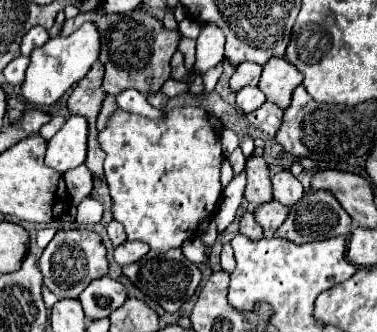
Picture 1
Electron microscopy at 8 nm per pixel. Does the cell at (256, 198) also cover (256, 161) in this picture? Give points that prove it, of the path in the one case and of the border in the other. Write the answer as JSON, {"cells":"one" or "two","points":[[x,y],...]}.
{"cells":"one","points":[[252,194]]}

